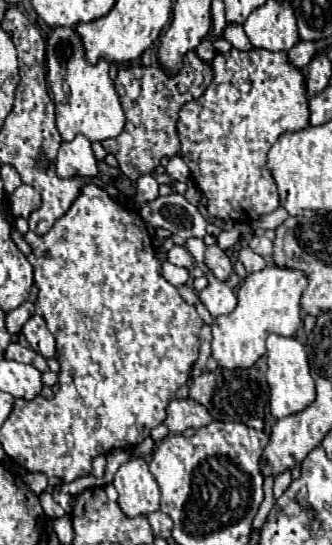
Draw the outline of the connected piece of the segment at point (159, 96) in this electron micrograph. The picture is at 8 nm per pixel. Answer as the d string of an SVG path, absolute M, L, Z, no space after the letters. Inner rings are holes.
M188 53L184 57L184 69L176 77L164 77L164 73L158 67L122 67L118 71L118 77L114 85L118 85L118 95L122 109L126 113L126 125L124 131L114 137L104 141L104 149L112 153L118 159L118 165L126 177L132 181L144 173L152 173L162 157L174 157L180 153L180 139L176 131L176 121L180 109L194 99L200 99L206 87L212 81L212 71L206 63L198 59L196 53ZM200 71L204 75L202 85L194 85L194 75Z

